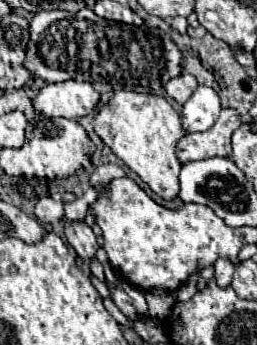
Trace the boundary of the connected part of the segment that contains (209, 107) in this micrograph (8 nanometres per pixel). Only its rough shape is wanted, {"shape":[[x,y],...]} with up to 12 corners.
{"shape":[[211,87],[183,105],[183,127],[207,131],[223,111]]}

